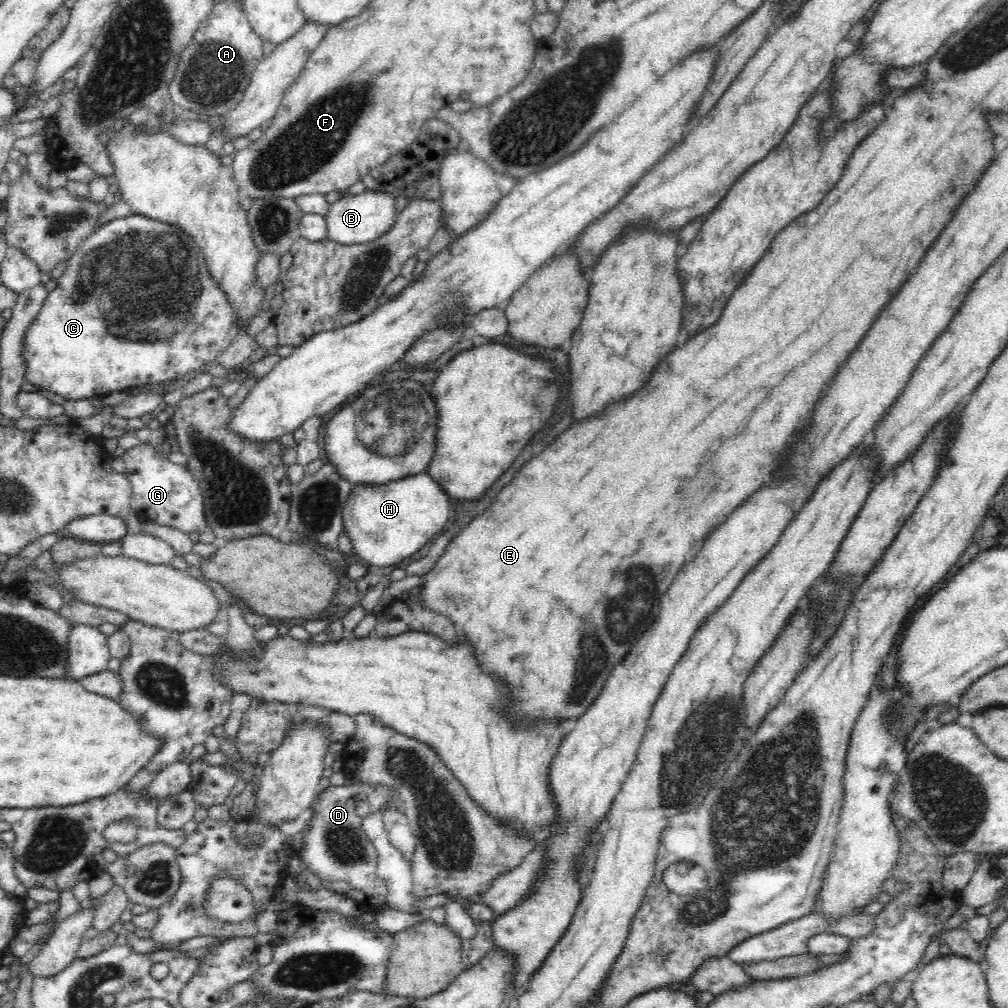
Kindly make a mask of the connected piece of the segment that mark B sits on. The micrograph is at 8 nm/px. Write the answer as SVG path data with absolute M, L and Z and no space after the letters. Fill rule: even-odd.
M347 191L337 202L330 204L323 215L326 223L325 238L344 246L365 243L382 236L393 225L396 216L394 198L390 198L388 194Z

